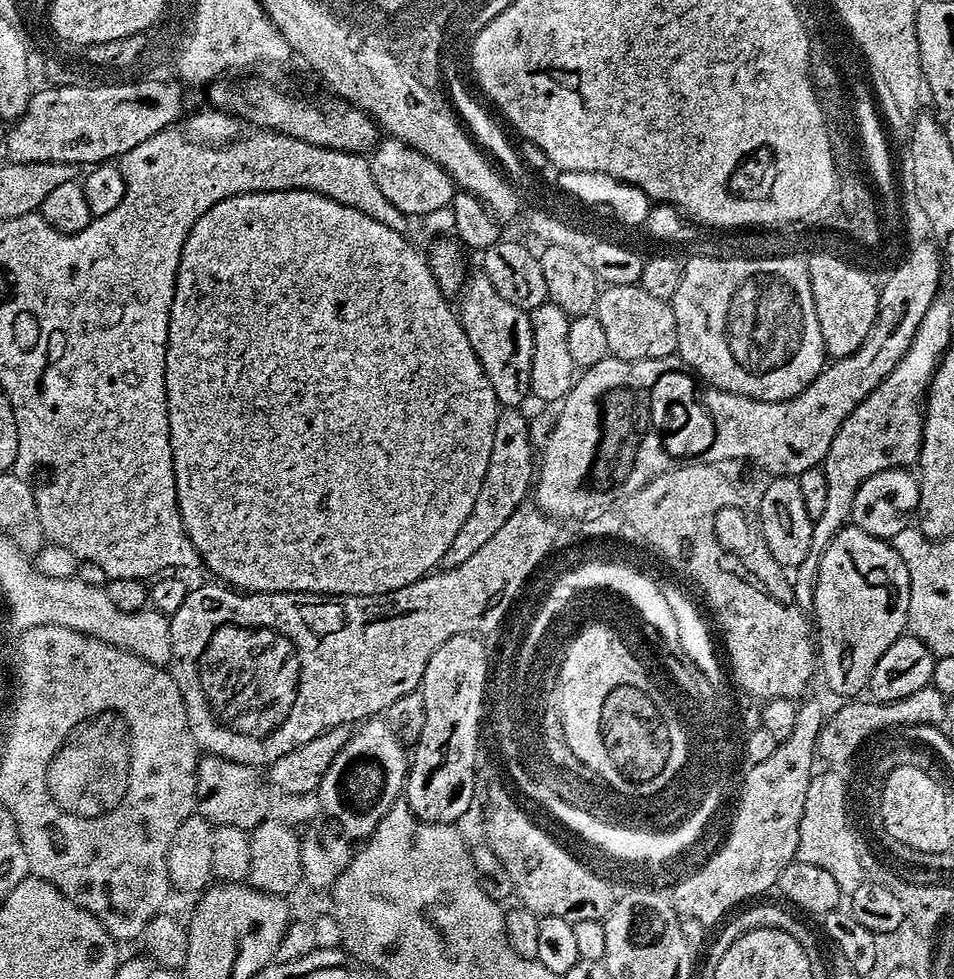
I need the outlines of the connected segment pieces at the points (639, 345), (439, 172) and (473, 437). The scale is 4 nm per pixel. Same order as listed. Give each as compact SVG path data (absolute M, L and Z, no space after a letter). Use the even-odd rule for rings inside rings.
M639 286L605 287L596 304L596 317L606 330L609 353L615 359L642 362L643 360L672 360L680 351L678 318L671 303L646 294Z
M393 138L385 140L371 153L370 159L374 182L378 182L378 190L386 194L389 202L409 218L423 218L443 208L451 209L458 193L452 176L438 162L403 141Z
M255 192L249 196L235 196L210 210L194 226L190 238L184 247L180 273L176 275L176 297L172 307L172 321L168 335L168 357L166 358L166 390L168 391L168 421L170 422L170 438L174 454L174 474L176 475L176 503L178 520L184 523L184 532L192 539L198 555L204 564L213 572L217 581L223 582L233 590L245 594L319 594L325 598L353 595L352 575L356 568L364 575L363 591L369 596L385 596L388 592L397 592L411 584L417 584L425 576L431 576L443 565L450 546L454 546L454 538L469 524L474 502L478 502L478 494L482 491L482 482L486 482L486 470L490 470L490 454L494 454L494 434L496 423L502 411L502 403L495 394L494 386L486 376L486 370L479 361L478 354L470 344L470 338L461 324L455 307L451 308L449 297L440 289L435 280L428 258L419 247L417 249L408 241L409 237L402 232L390 230L390 226L382 226L382 222L374 222L374 218L366 218L358 210L344 206L326 198L317 192Z

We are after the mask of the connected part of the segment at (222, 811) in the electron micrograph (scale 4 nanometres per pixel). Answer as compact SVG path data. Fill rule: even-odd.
M205 755L200 762L198 774L198 812L203 819L216 828L238 826L251 832L269 819L273 797L268 797L269 785L257 769L223 760L217 756ZM262 776L262 777L260 777ZM265 784L265 785L264 785Z

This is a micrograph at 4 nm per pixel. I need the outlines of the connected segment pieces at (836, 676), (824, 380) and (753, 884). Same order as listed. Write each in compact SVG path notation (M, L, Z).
M847 526L841 529L840 533L830 542L828 549L821 558L820 573L817 576L816 586L816 604L814 607L814 615L816 614L816 622L814 624L820 627L820 636L818 632L818 660L822 665L822 676L828 682L832 692L836 696L852 696L848 698L856 698L860 691L862 693L869 687L872 675L874 674L874 666L878 666L878 662L882 658L882 654L886 654L886 650L890 650L890 646L894 646L894 642L898 642L901 636L909 631L909 612L911 610L911 580L910 572L906 568L906 562L895 551L893 545L887 540L879 540L870 534L866 534L861 528L855 526Z
M886 312L884 316L879 316L875 320L869 337L855 354L846 359L836 360L833 363L834 366L829 365L806 391L792 400L782 403L766 403L761 400L751 400L745 396L728 396L726 402L728 402L729 412L724 416L724 424L728 429L721 434L720 441L713 446L713 454L721 456L724 460L749 460L750 463L757 464L760 468L766 468L772 473L770 475L778 478L799 478L806 470L821 467L845 421L885 382L885 378L897 368L898 363L905 356L906 340L914 324L902 322L900 328L894 330L892 328L894 322L892 324L884 324L884 322L888 322Z
M814 700L806 703L805 705L803 703L799 707L799 714L794 726L794 733L791 734L790 738L781 741L774 756L766 760L766 762L762 762L761 764L757 764L747 769L746 773L750 775L751 780L748 780L747 795L744 796L743 811L740 812L739 821L730 824L730 831L732 831L732 833L729 834L728 841L725 842L724 848L720 849L716 856L712 857L704 868L688 877L684 882L680 883L674 894L671 893L670 899L673 903L673 908L675 908L676 912L679 913L682 918L694 919L705 928L711 928L712 925L718 923L732 908L740 905L748 898L764 896L768 891L771 889L773 891L779 885L781 874L783 874L785 869L795 861L798 850L798 842L801 841L801 822L802 818L805 816L806 796L808 796L808 790L811 786L816 770L816 768L814 768L814 758L817 759L818 756L820 735L822 733L822 729L825 727L825 723L826 715L824 716L824 708L820 703Z

